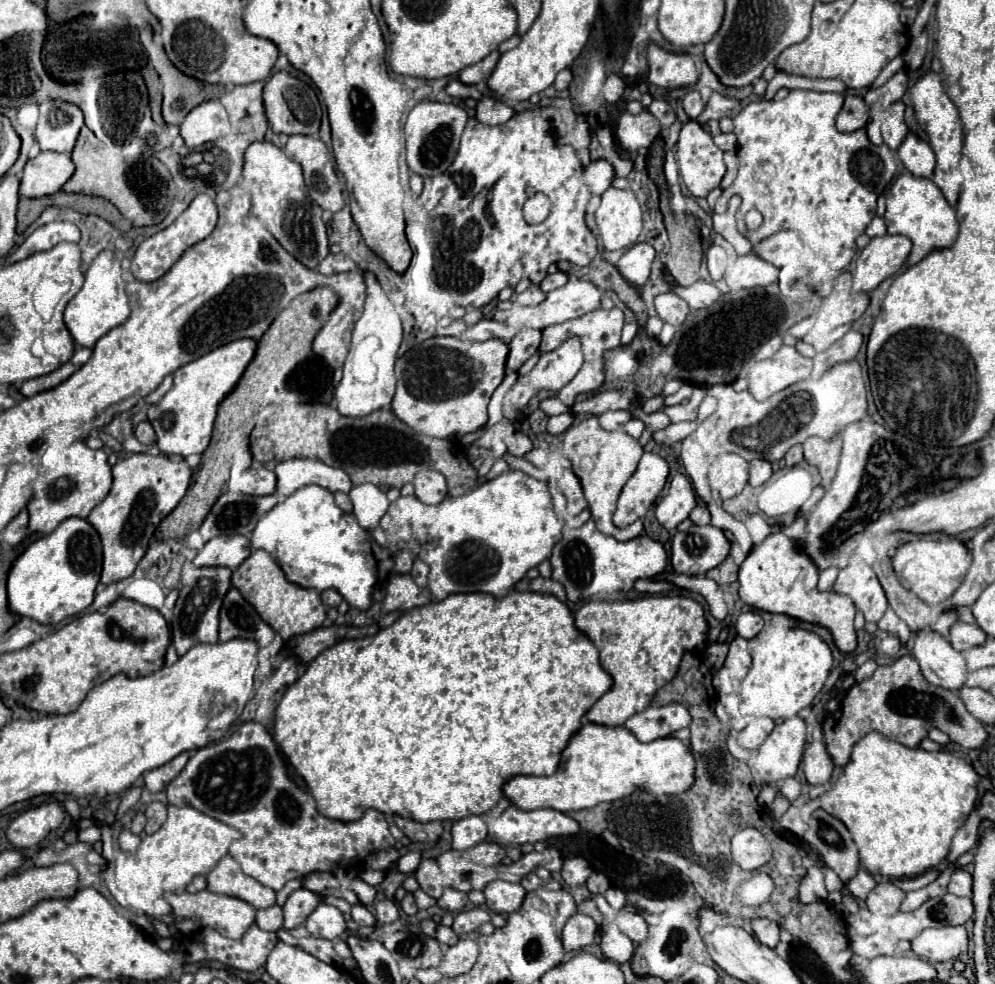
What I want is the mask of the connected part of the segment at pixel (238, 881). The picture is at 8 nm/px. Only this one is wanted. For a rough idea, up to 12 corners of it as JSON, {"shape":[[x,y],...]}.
{"shape":[[224,856],[206,876],[208,890],[236,896],[256,910],[276,904],[276,892]]}

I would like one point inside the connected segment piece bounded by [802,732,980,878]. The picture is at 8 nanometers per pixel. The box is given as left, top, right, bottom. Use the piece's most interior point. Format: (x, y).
(903, 805)

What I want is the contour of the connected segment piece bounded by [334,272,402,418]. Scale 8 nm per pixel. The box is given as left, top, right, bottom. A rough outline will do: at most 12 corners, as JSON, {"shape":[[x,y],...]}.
{"shape":[[376,278],[352,332],[338,412],[360,418],[396,392],[402,322]]}

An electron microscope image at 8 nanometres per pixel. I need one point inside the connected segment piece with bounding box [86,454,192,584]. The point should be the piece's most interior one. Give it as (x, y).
(146, 489)

